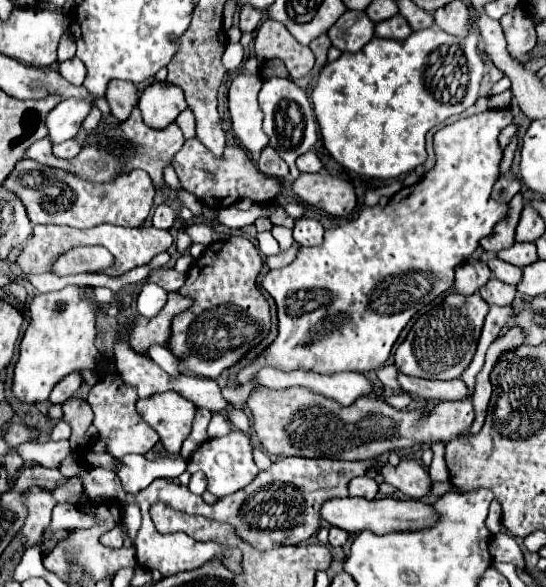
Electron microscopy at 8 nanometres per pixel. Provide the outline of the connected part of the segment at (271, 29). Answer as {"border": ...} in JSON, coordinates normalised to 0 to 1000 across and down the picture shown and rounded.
{"border":[[[493,32],[482,36],[478,46],[471,49],[467,97],[474,104],[489,104],[504,97],[515,101],[526,111],[533,135],[559,131],[577,111],[573,87],[544,73],[540,63],[515,39],[493,36]]]}

